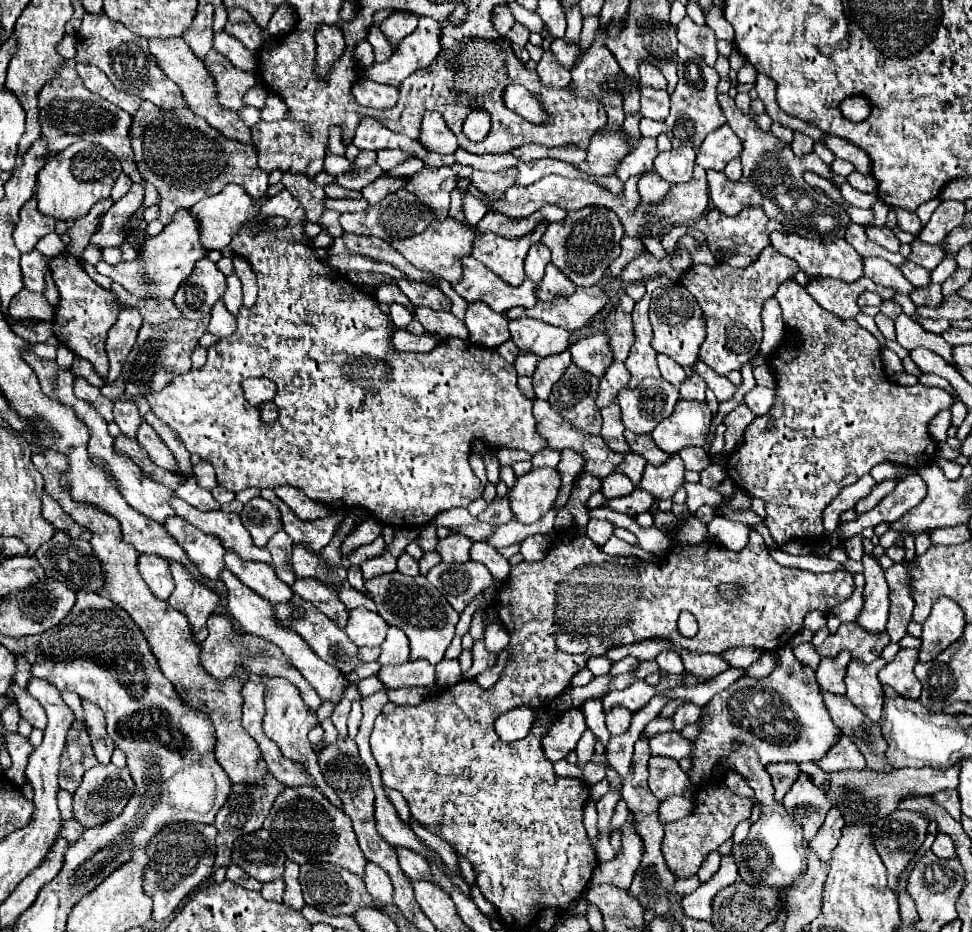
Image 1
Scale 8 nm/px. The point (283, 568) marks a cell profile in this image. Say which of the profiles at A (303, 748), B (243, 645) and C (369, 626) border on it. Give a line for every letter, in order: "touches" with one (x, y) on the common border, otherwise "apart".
A: apart
B: apart
C: apart

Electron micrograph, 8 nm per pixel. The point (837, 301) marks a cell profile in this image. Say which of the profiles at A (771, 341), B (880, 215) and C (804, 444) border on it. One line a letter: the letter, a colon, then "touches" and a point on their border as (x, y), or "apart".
A: apart
B: apart
C: touches (824, 308)

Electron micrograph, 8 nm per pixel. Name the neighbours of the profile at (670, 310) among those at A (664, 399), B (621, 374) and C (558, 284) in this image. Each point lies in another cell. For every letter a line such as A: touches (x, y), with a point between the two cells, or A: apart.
A: apart
B: apart
C: apart

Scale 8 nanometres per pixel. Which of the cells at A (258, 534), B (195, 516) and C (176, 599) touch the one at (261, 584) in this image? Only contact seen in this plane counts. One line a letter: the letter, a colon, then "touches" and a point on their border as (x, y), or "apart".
A: apart
B: touches (248, 560)
C: apart

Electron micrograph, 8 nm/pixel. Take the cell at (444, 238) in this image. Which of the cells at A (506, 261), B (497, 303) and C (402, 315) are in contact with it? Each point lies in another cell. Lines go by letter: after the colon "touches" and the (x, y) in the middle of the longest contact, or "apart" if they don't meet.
A: touches (471, 244)
B: touches (461, 267)
C: apart

